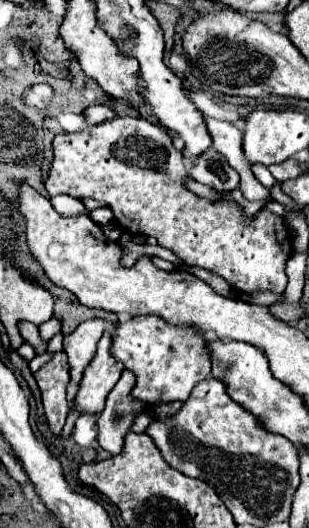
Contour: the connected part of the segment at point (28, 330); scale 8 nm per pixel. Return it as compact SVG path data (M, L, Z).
M21 322L21 324L19 324L19 328L21 328L21 334L23 334L25 342L31 342L31 344L37 348L37 354L39 354L39 350L47 348L47 346L41 342L41 338L39 338L39 328L37 328L35 324Z

